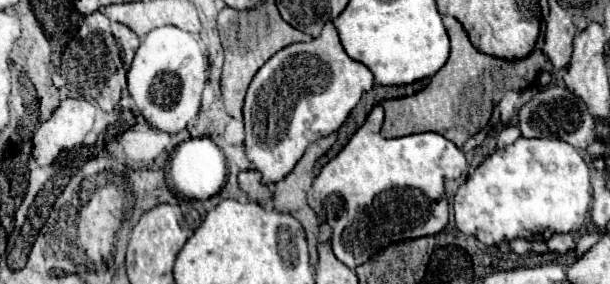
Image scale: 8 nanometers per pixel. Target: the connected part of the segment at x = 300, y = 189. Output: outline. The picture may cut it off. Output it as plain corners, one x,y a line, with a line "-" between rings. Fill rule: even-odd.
330,135
330,137
324,137
324,139
316,141
316,143
312,143
312,145
306,149
306,153
302,155
302,159
296,163
296,167
292,169
292,173
286,175
282,181
276,183
276,191
274,191
274,209
280,211
280,213
290,213
292,217
296,217
296,219
302,223
302,227
304,227
304,231
306,231
306,239
308,239
310,265
312,265
312,267
316,267
316,263
318,263
318,253
316,253
316,243
318,243
318,217
316,217
314,211
308,207
308,203
306,203
306,193
308,193
308,189
310,189
310,185
312,185
312,181
314,181
314,163
316,163
316,159
318,159
320,155
324,155
324,153
334,145
334,141
336,141
336,135

